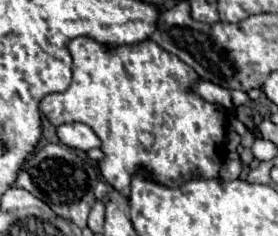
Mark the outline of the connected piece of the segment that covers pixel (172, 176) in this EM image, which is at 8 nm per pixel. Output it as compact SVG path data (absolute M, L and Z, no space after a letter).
M80 36L68 42L68 52L72 56L72 84L62 94L48 94L40 100L40 114L46 116L54 126L78 120L88 124L96 136L102 140L100 150L104 158L100 160L100 172L104 180L114 186L124 198L130 196L132 176L144 168L148 178L156 184L176 188L198 178L216 178L225 155L226 118L220 114L216 104L204 102L196 94L190 94L192 82L198 74L188 70L180 58L160 50L156 42L140 42L132 46L118 46L106 50L92 38Z

